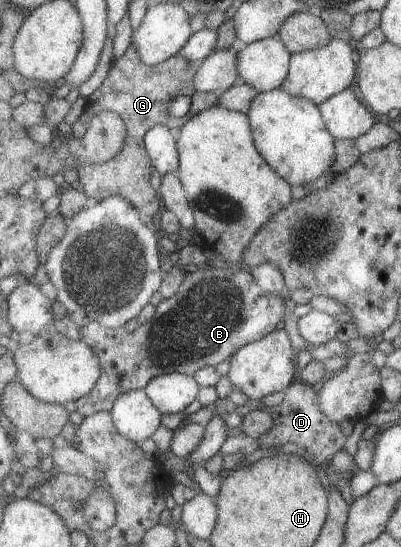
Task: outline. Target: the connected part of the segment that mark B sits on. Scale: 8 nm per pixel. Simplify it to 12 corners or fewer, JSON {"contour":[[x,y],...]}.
{"contour":[[199,265],[133,332],[96,320],[103,376],[111,412],[155,377],[194,376],[286,319],[248,268]]}

